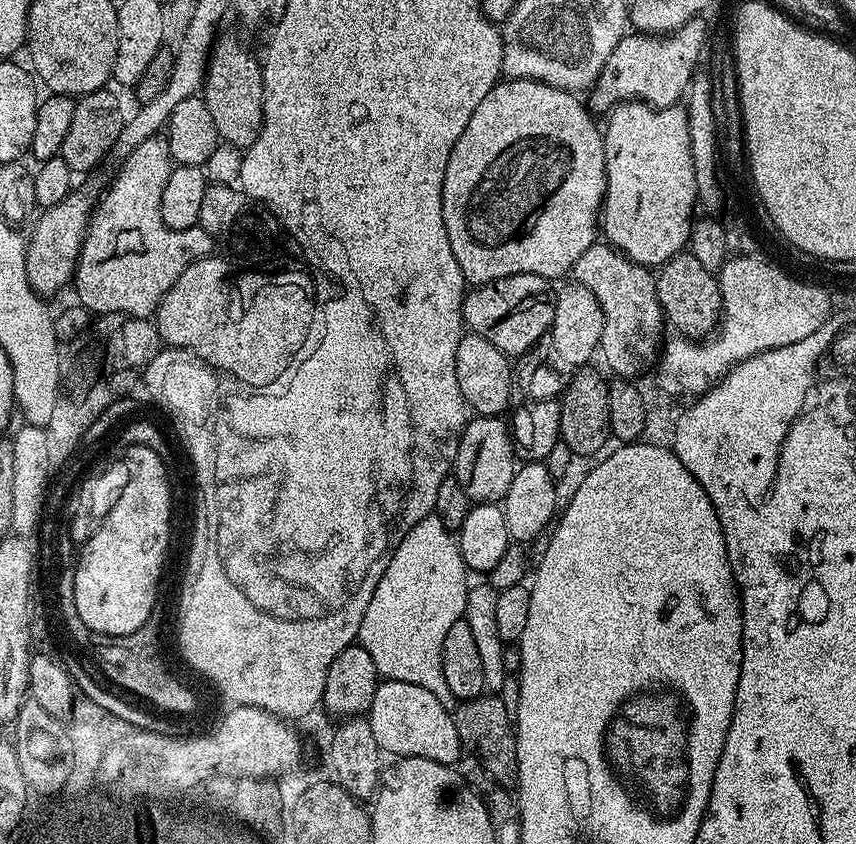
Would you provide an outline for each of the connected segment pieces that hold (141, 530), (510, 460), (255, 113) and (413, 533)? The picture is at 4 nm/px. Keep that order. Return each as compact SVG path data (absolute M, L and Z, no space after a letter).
M130 445L123 449L122 456L129 470L129 481L115 497L113 515L108 515L108 524L102 525L102 531L94 534L92 544L84 551L82 579L74 580L74 602L77 604L78 616L97 637L128 635L154 616L152 607L156 604L156 587L164 572L164 555L168 552L168 535L172 532L169 465L149 447L142 445Z
M476 416L464 426L458 442L454 465L456 480L466 490L469 501L477 504L494 504L503 501L518 467L518 452L507 423L500 416Z
M217 35L208 57L202 99L221 141L248 149L264 125L264 70L257 53L255 56L236 36Z
M435 514L422 518L398 542L394 554L390 558L390 566L378 578L378 586L370 598L370 606L366 606L366 614L362 614L362 626L358 643L370 654L374 661L377 677L384 680L410 682L410 686L422 686L422 690L430 690L442 706L451 709L457 700L446 686L446 677L442 672L442 642L450 626L458 622L466 610L468 590L470 587L470 569L464 564L457 537L444 525L442 518Z

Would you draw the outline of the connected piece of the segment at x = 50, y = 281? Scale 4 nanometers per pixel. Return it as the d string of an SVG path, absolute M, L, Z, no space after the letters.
M73 190L62 202L40 214L42 216L37 220L26 242L27 278L37 295L49 298L48 296L62 289L67 283L71 283L93 210L93 200L86 193Z

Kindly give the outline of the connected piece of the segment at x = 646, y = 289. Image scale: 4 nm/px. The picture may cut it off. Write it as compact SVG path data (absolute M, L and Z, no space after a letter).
M597 242L574 262L570 276L575 283L584 284L586 290L598 298L598 306L602 306L604 325L599 351L602 356L604 352L604 360L616 371L615 375L632 378L643 364L651 365L662 344L660 331L666 328L653 273L645 265L636 264L629 256L616 251L611 244Z

